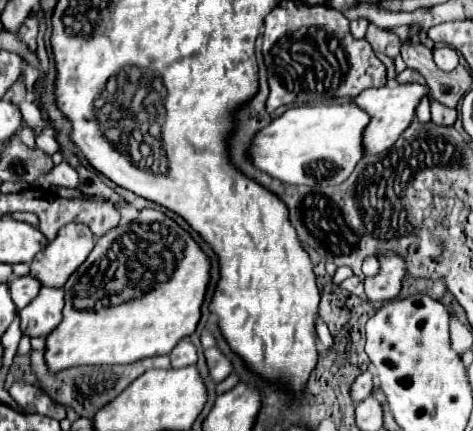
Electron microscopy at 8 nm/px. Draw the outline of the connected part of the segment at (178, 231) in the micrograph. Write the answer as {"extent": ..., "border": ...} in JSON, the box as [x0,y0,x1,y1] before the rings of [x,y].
{"extent":[46,212,210,372],"border":[[[140,212],[136,220],[118,224],[98,238],[86,262],[64,284],[64,318],[46,338],[46,362],[52,372],[84,364],[132,364],[142,358],[170,354],[186,336],[194,334],[202,316],[202,302],[210,282],[210,258],[198,242],[164,212]]]}

